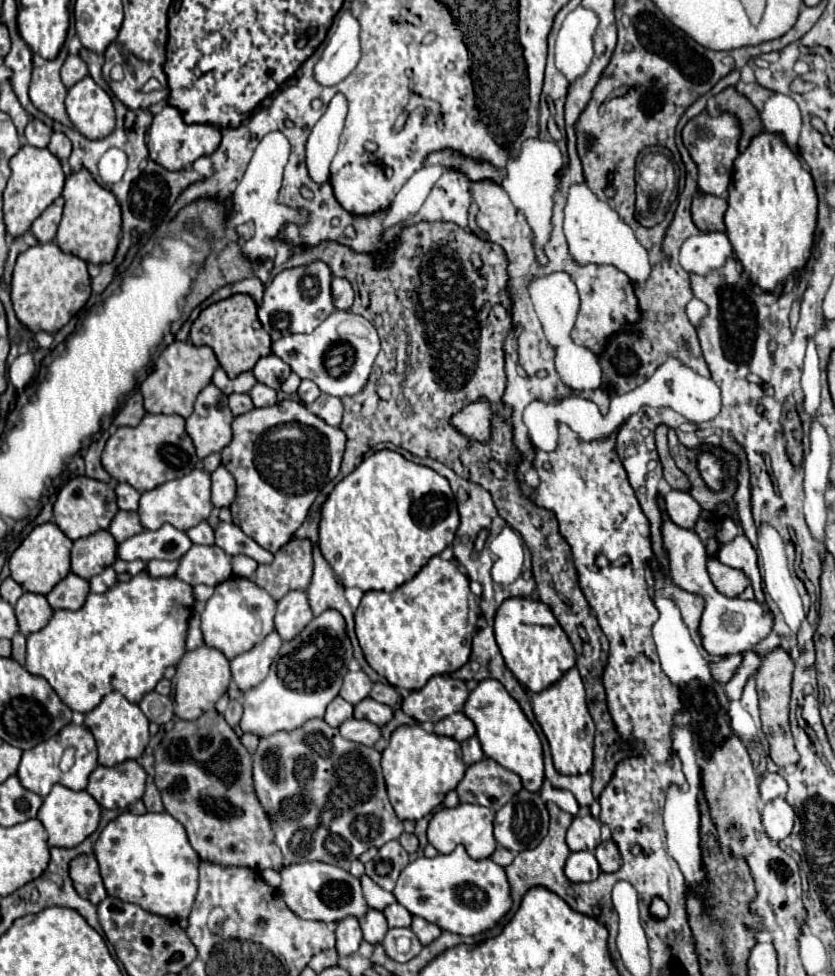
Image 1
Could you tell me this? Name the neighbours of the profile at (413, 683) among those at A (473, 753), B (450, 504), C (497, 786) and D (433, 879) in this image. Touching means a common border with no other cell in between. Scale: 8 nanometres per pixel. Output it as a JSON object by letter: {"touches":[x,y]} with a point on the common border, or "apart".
{"A":"apart","B":{"touches":[401,583]},"C":"apart","D":"apart"}

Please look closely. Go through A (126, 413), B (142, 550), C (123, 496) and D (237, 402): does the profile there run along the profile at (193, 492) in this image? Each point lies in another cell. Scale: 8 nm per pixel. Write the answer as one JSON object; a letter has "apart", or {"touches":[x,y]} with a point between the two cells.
{"A":"apart","B":{"touches":[165,523]},"C":{"touches":[138,501]},"D":"apart"}

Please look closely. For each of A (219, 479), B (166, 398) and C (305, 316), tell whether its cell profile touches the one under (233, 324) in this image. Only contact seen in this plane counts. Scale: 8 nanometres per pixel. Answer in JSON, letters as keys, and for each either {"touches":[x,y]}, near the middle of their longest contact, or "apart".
{"A":"apart","B":{"touches":[210,349]},"C":{"touches":[262,324]}}

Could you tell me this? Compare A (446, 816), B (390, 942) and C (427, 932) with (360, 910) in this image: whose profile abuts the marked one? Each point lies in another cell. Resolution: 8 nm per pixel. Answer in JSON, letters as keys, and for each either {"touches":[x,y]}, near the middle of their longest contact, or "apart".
{"A":"apart","B":"apart","C":"apart"}

